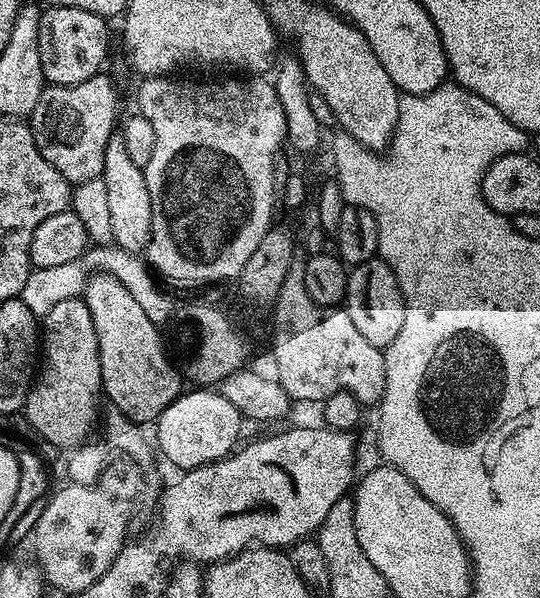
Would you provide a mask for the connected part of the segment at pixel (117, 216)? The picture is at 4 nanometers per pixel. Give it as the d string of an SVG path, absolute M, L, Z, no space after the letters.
M122 135L111 136L109 146L105 146L105 166L101 179L109 194L109 223L113 225L114 243L136 254L146 253L147 243L151 240L151 199L143 169L133 162L133 158L129 158Z

